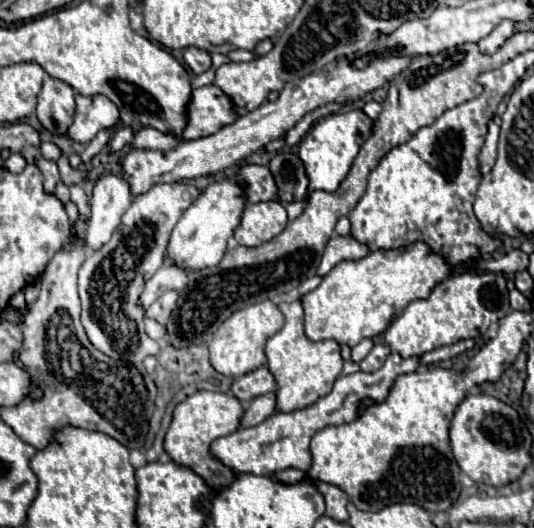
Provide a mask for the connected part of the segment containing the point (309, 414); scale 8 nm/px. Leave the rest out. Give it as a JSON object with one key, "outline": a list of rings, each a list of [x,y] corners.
{"outline":[[[391,352],[389,358],[385,360],[385,364],[377,370],[377,372],[355,372],[349,376],[339,376],[331,394],[323,396],[319,402],[315,402],[313,406],[289,412],[289,414],[281,414],[275,412],[271,418],[267,418],[265,422],[251,426],[251,428],[243,428],[237,430],[229,436],[221,436],[211,444],[211,454],[223,462],[227,468],[231,468],[235,474],[243,474],[243,472],[251,472],[251,474],[263,474],[263,476],[271,476],[279,470],[287,470],[287,468],[299,468],[303,472],[309,470],[311,466],[311,452],[309,452],[309,442],[313,438],[313,434],[325,426],[335,426],[335,424],[345,424],[357,418],[359,412],[359,404],[363,398],[373,398],[375,402],[383,402],[389,394],[389,388],[393,384],[393,380],[399,374],[407,374],[413,372],[419,366],[419,358],[401,358],[399,354]]]}

